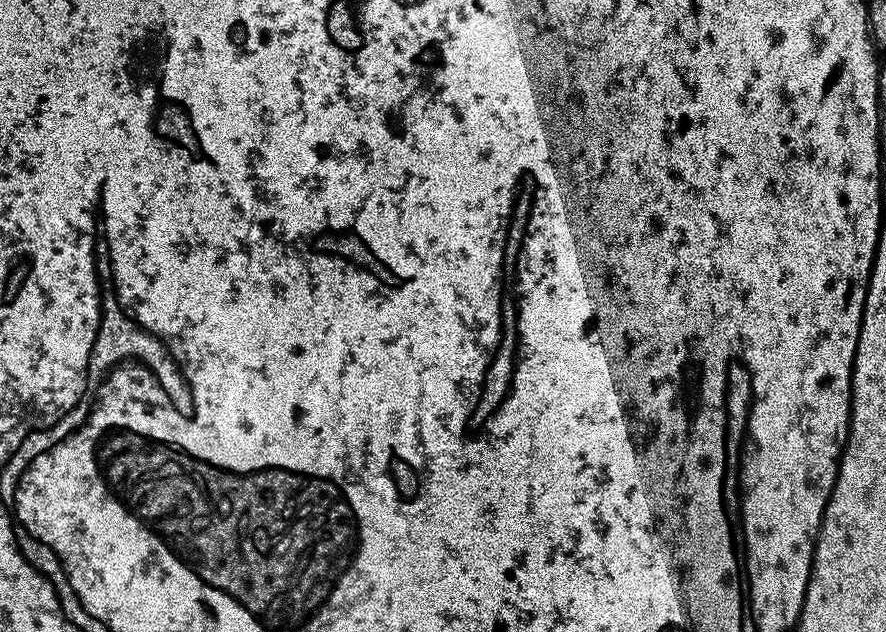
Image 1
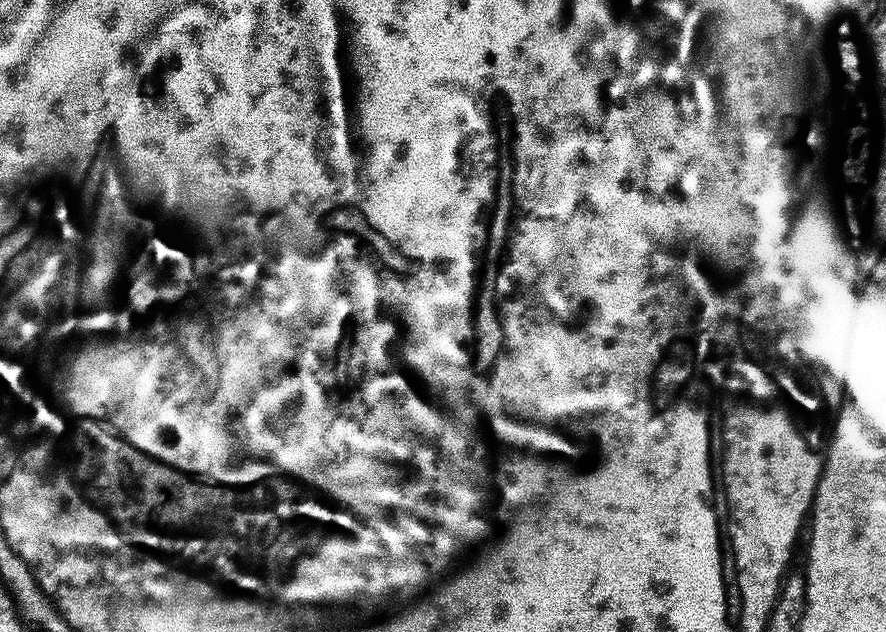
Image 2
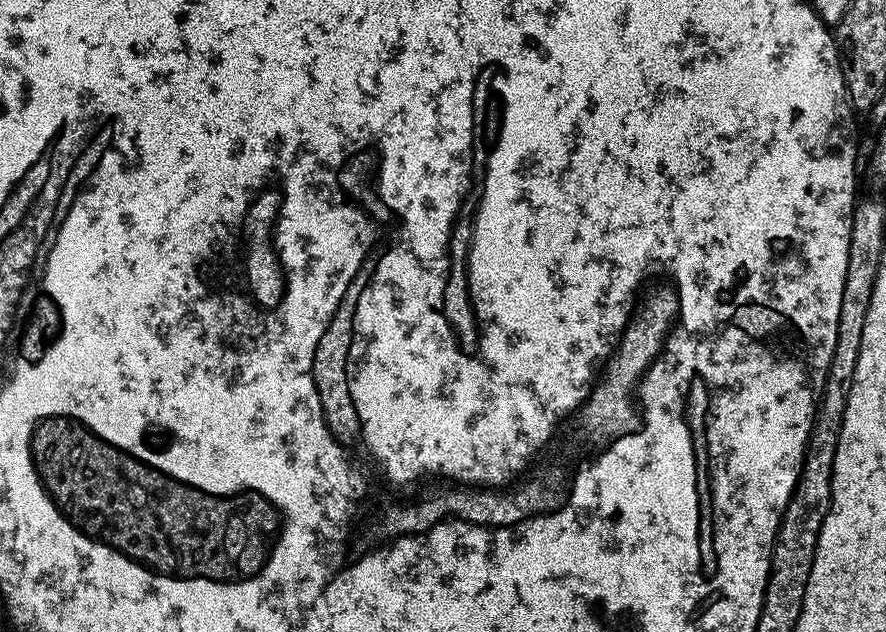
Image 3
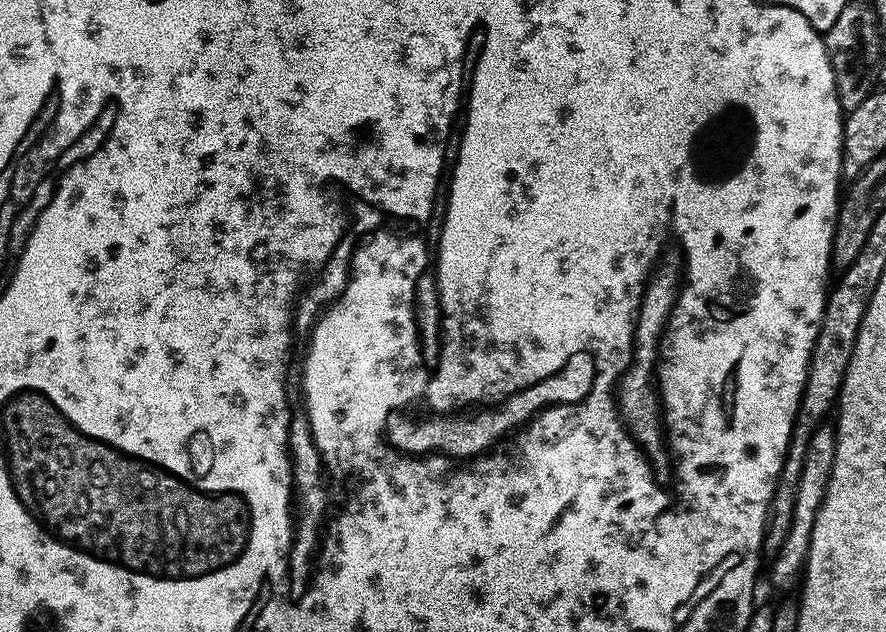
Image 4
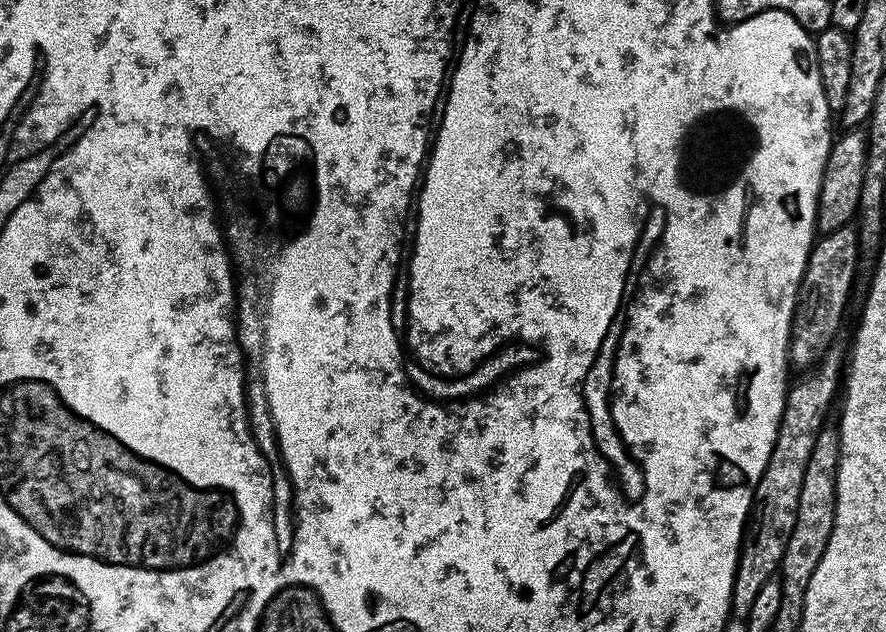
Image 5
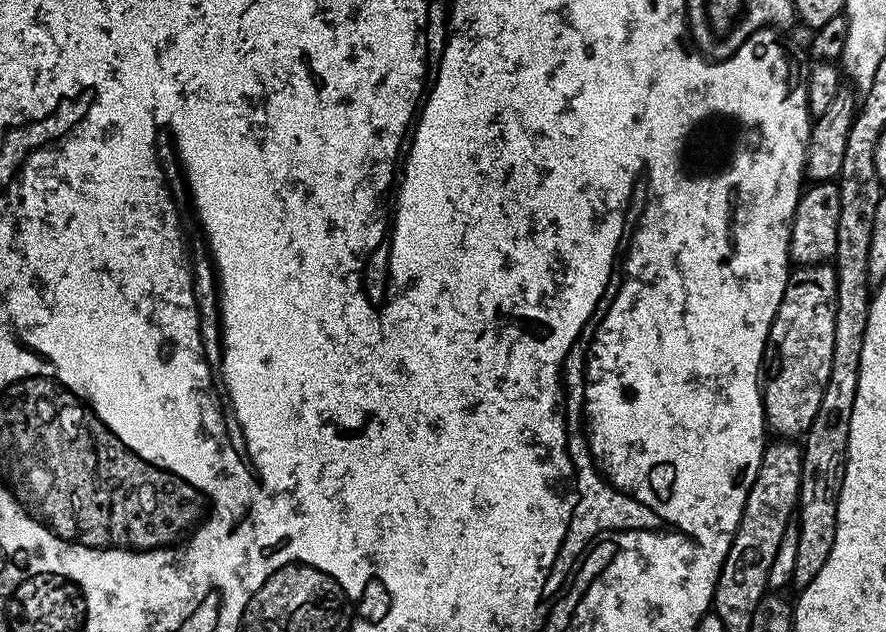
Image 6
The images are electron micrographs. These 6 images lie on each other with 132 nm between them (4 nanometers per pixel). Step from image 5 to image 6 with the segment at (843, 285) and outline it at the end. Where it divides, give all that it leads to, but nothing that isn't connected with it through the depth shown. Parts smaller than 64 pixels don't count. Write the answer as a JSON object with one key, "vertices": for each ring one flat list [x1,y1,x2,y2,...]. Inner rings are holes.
{"vertices":[[831,263,801,264,791,269,788,285,782,294,782,302,778,306,778,314,774,314,774,322,768,331,768,347,766,349,766,367,762,372,762,395,764,398,764,419,767,427,776,431,780,438,800,438,807,433,810,422,814,422,814,414,818,414,818,405,822,402,822,390,826,390,826,378,830,378,830,358,834,358,834,310,836,309,836,287,838,278,835,267]]}

